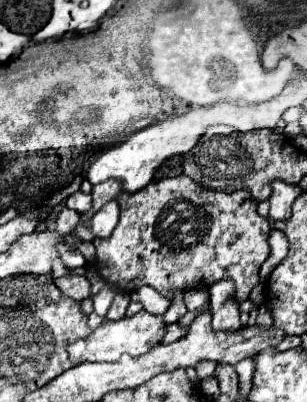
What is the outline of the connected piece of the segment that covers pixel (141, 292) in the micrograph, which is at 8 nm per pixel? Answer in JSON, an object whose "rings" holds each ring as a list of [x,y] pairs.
{"rings":[[[140,287],[140,289],[132,291],[130,297],[132,297],[132,301],[140,301],[144,305],[144,309],[152,315],[164,315],[164,311],[170,305],[170,301],[164,299],[160,293],[156,293],[152,287]]]}

